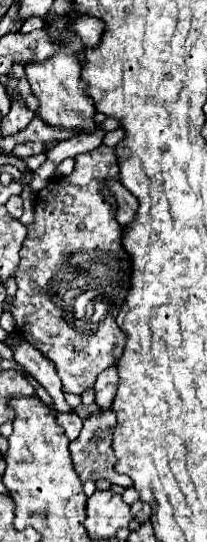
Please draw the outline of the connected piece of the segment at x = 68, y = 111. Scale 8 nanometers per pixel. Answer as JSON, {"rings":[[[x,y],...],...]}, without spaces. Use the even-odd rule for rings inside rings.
{"rings":[[[59,18],[59,22],[53,22],[51,28],[53,28],[55,36],[65,42],[65,48],[43,62],[25,66],[25,74],[27,74],[31,92],[39,100],[39,114],[37,116],[49,126],[67,128],[67,130],[75,132],[75,136],[91,134],[97,130],[99,124],[93,120],[97,110],[95,110],[95,104],[91,102],[91,98],[85,96],[85,82],[81,78],[85,64],[79,58],[79,54],[83,52],[83,48],[81,48],[83,44],[79,38],[75,38],[75,34],[71,34],[67,18]]]}

